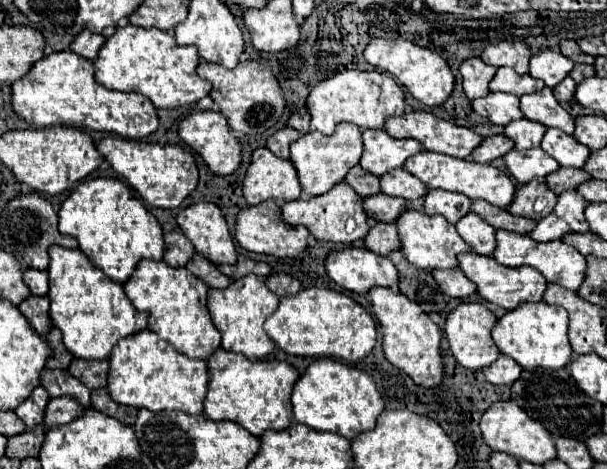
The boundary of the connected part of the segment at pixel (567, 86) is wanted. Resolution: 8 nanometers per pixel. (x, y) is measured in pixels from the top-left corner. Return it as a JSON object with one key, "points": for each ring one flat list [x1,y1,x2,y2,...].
{"points":[[571,77,563,79,555,89,553,89,553,95,559,99,559,101,571,101,573,99,573,93,575,93,575,81]]}

